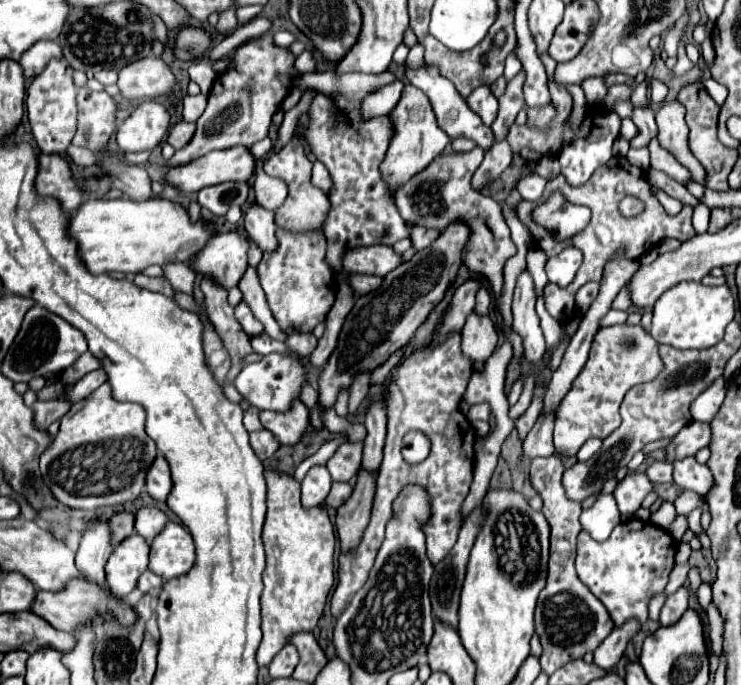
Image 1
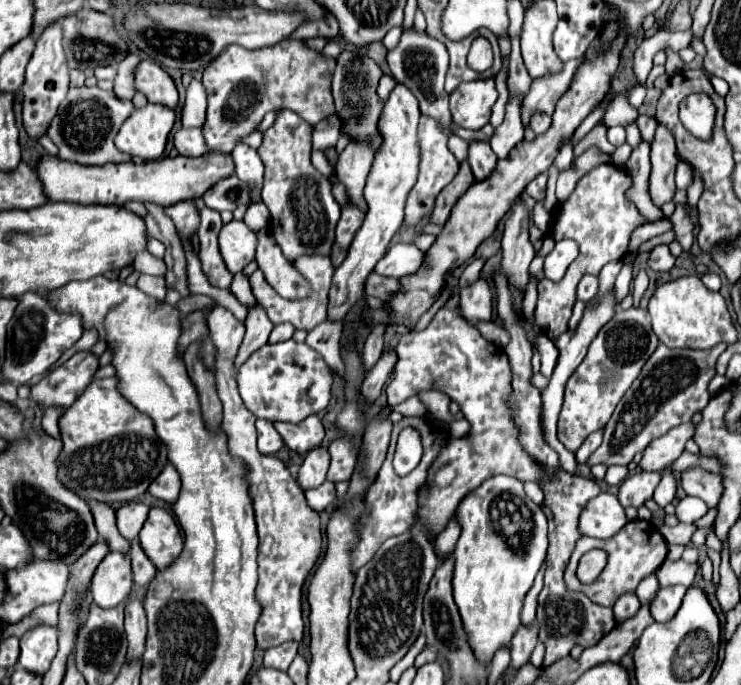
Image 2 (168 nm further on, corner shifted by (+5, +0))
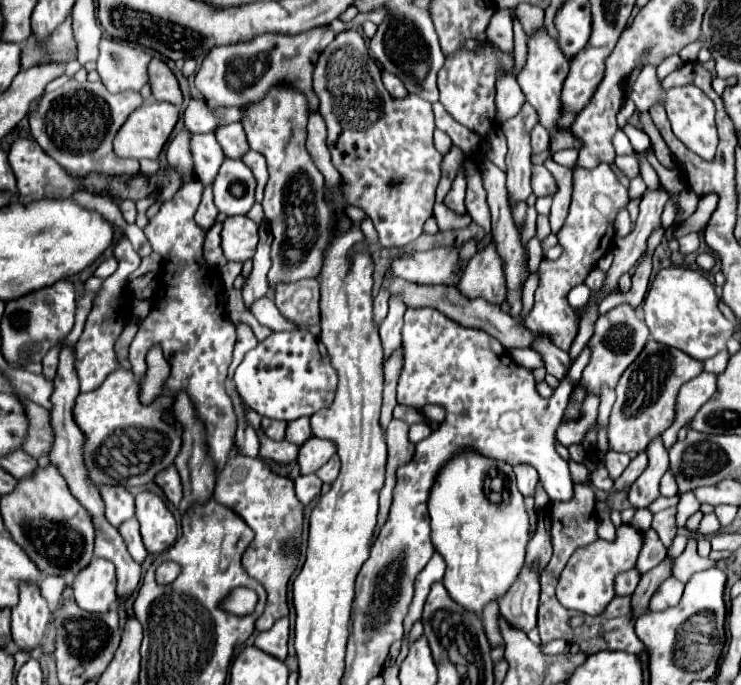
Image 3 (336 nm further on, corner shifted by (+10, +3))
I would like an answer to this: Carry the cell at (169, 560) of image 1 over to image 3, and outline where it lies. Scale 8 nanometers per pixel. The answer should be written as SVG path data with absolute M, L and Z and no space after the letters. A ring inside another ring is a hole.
M140 492L136 496L136 518L140 522L140 534L148 554L160 556L160 552L174 544L178 524L162 498L152 492Z

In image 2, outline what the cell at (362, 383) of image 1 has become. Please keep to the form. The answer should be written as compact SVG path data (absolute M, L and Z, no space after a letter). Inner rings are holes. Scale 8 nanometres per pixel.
M385 323L375 325L375 329L371 331L371 335L367 337L365 345L363 345L363 365L369 371L373 367L373 363L377 363L377 359L381 357L383 351L383 337L385 337Z

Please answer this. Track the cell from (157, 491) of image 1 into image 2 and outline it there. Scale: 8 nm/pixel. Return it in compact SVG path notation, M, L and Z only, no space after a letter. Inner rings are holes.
M169 463L165 467L165 471L161 471L161 475L151 483L149 493L155 495L157 499L163 499L165 503L175 503L179 497L179 489L181 489L181 479L177 469Z

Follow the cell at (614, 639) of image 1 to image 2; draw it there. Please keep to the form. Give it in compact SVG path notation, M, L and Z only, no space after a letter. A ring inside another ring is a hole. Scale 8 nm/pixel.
M623 593L617 603L613 605L613 613L615 613L615 619L617 623L621 623L621 619L627 619L629 615L633 615L633 611L637 611L637 607L641 607L639 599L635 593Z

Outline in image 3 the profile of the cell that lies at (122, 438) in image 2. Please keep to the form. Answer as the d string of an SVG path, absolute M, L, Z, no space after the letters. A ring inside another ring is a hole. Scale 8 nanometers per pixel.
M124 368L110 372L100 388L78 394L74 420L86 436L82 456L88 478L96 486L134 488L148 484L160 470L170 466L182 444L182 428L172 428L162 422L162 412L170 404L172 400L168 396L160 396L160 400L150 406L140 404L136 376Z

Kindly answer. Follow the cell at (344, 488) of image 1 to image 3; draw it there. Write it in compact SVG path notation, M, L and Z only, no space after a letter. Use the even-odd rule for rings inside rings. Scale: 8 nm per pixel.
M308 474L308 476L298 476L294 480L294 486L296 486L296 498L308 506L312 504L318 496L320 496L320 490L322 490L322 480L316 476L316 474Z

